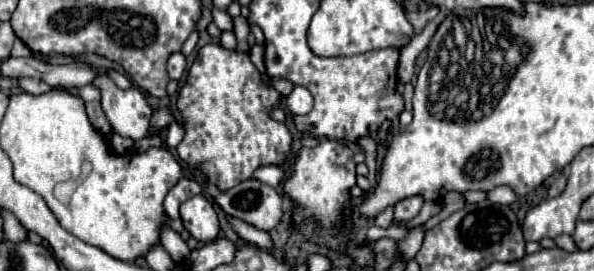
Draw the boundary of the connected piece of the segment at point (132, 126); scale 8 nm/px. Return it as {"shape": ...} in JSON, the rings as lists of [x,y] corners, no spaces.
{"shape":[[[97,76],[93,84],[101,90],[101,104],[113,130],[121,136],[141,140],[151,136],[153,108],[139,88],[119,90],[109,76]]]}

